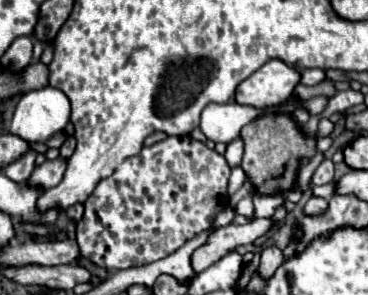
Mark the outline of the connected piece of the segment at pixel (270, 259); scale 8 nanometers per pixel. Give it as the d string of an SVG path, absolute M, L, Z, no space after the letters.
M264 248L262 256L260 256L260 266L258 266L258 274L262 274L262 278L272 278L274 270L282 264L282 252L278 248Z

